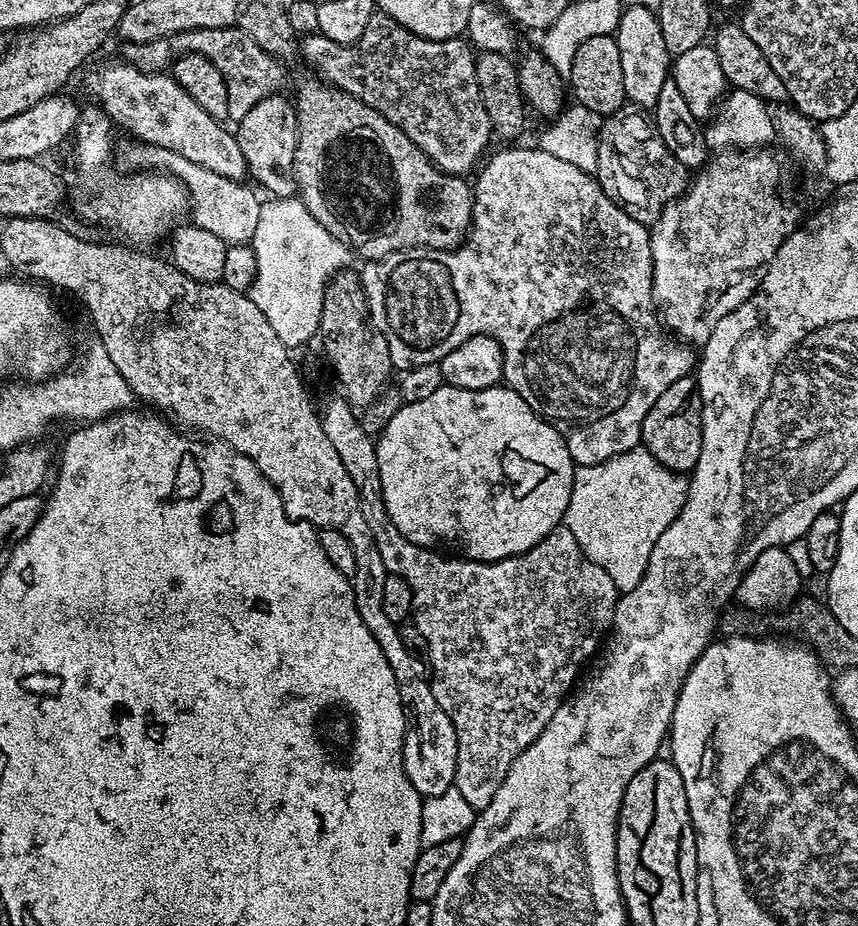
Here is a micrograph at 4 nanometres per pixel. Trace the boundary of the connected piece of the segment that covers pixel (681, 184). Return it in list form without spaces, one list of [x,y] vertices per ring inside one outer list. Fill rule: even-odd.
[[[628,111],[616,112],[599,125],[598,162],[594,175],[602,190],[623,206],[626,214],[651,226],[669,200],[679,200],[688,191],[690,169],[674,158],[653,121],[643,111]]]

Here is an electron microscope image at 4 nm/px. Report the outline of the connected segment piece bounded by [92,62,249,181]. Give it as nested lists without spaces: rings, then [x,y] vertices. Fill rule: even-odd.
[[[127,62],[119,63],[98,69],[92,80],[95,103],[103,108],[116,128],[129,132],[129,137],[141,143],[174,150],[174,154],[190,158],[194,166],[206,166],[206,170],[214,170],[214,174],[222,174],[222,178],[243,181],[249,175],[235,135],[211,117],[175,77],[164,72],[143,72]]]

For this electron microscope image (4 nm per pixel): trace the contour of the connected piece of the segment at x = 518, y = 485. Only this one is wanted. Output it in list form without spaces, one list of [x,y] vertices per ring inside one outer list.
[[[443,383],[438,390],[434,390],[434,394],[430,394],[430,398],[422,398],[422,402],[403,403],[398,412],[394,414],[394,418],[391,418],[390,422],[387,422],[385,428],[381,430],[376,440],[376,453],[378,454],[380,493],[394,526],[398,526],[398,530],[402,530],[402,534],[406,538],[410,538],[410,542],[423,548],[451,550],[465,560],[485,562],[505,560],[522,554],[533,548],[538,542],[542,542],[542,538],[549,536],[554,529],[561,527],[566,514],[566,506],[570,502],[572,483],[577,470],[577,465],[572,462],[570,450],[564,439],[558,434],[558,430],[554,430],[552,424],[543,420],[530,404],[527,404],[513,388],[507,386],[466,390]]]

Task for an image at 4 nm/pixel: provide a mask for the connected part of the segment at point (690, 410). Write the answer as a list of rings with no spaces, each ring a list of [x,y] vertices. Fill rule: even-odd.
[[[695,375],[678,378],[674,386],[669,386],[662,398],[650,406],[650,414],[646,414],[640,425],[640,444],[647,452],[654,454],[654,458],[672,472],[691,473],[698,462],[698,454],[702,454],[702,398]]]

